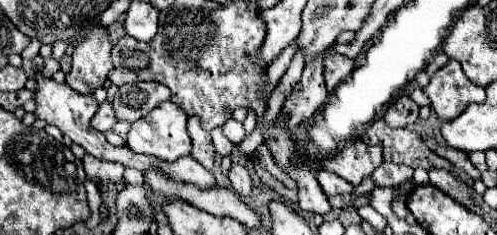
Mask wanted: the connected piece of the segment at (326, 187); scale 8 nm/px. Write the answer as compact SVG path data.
M317 171L315 173L321 189L325 191L325 195L339 195L339 193L351 193L353 191L353 185L349 185L345 179L337 177L335 173L329 173L329 171Z

